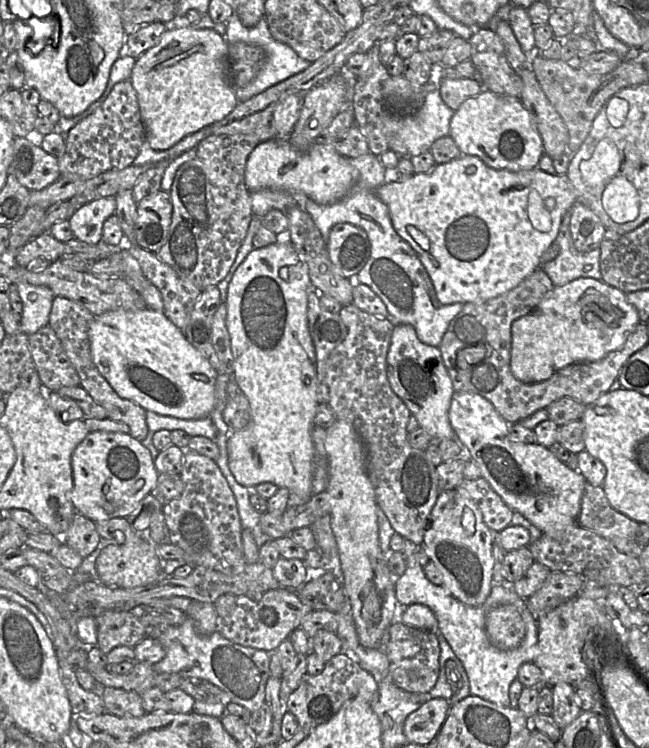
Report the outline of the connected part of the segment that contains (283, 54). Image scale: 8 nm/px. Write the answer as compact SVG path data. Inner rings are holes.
M236 9L226 22L226 33L224 37L228 44L234 42L245 42L262 47L266 53L265 61L255 77L247 85L235 91L238 103L245 102L253 96L262 93L266 89L302 72L312 63L299 57L289 45L276 40L269 30L269 25L265 17L261 18L261 20L254 27L246 27L242 23Z

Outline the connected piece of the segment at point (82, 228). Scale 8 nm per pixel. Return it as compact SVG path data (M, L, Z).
M115 196L96 199L78 207L68 219L75 239L91 245L102 241L103 224L108 217L115 215L115 210Z

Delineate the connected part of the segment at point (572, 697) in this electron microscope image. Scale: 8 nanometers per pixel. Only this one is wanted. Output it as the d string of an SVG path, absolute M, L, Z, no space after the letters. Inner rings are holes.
M559 682L551 686L553 693L552 718L560 729L572 723L582 712L575 694L575 686Z

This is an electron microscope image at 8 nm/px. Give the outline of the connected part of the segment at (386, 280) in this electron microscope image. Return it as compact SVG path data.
M369 152L357 158L348 158L348 162L359 172L360 179L344 198L322 205L304 194L290 195L297 202L297 206L310 214L325 240L333 226L339 223L352 224L365 230L371 243L371 254L359 273L349 278L351 285L354 288L360 284L367 285L381 298L396 323L411 325L421 342L438 347L450 322L465 304L444 305L439 302L433 283L418 255L395 231L387 205L375 192L379 186L387 183L387 169L379 157Z

